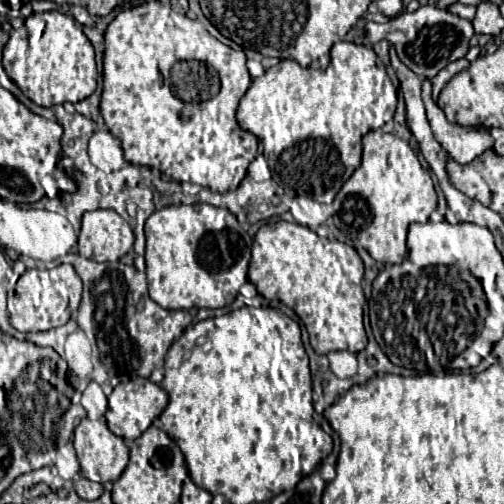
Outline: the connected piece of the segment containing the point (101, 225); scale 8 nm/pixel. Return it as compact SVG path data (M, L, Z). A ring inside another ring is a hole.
M90 211L82 217L78 253L98 263L120 261L134 245L130 223L116 211Z

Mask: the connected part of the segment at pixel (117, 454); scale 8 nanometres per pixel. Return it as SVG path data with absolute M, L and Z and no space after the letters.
M82 419L80 425L74 429L74 449L80 461L80 473L96 483L112 483L118 479L118 475L122 475L122 471L126 469L128 463L128 447L124 443L122 437L114 435L104 419Z

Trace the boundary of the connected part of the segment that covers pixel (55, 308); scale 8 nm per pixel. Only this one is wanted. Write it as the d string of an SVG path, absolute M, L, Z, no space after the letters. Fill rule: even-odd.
M60 265L54 269L28 269L16 283L14 297L8 303L8 317L14 329L22 333L38 333L62 327L68 323L72 311L80 305L82 279L72 265Z

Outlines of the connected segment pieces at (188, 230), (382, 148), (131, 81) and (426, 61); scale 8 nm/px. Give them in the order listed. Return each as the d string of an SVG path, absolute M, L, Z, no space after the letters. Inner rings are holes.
M208 203L170 205L150 215L144 231L150 297L164 309L226 307L248 281L252 237L228 209Z
M382 129L370 131L364 139L364 155L362 155L362 165L352 173L352 177L344 183L340 193L336 195L332 207L334 207L334 223L336 227L346 233L352 239L358 239L358 243L370 253L372 259L380 263L402 263L408 249L406 249L406 233L412 223L426 223L430 213L438 205L438 197L434 191L432 177L426 169L422 169L418 155L414 149L408 145L408 141L384 133Z
M150 1L150 3L144 3L144 5L138 5L134 9L126 9L126 11L120 11L114 21L108 25L106 29L106 51L104 51L104 89L102 89L102 99L100 99L100 113L104 117L104 123L108 125L110 133L114 137L118 137L122 141L122 149L124 149L124 157L128 163L134 163L134 165L146 165L146 167L154 167L154 169L160 169L166 177L170 177L172 181L190 181L190 183L196 183L196 185L202 185L202 187L208 187L212 191L218 191L218 193L224 193L224 191L230 191L230 189L236 189L240 185L240 181L246 177L246 171L248 171L248 165L254 161L254 157L258 155L258 139L254 137L252 133L244 131L238 121L236 121L236 109L238 109L238 103L240 99L244 97L244 93L248 91L250 83L252 83L252 77L246 69L246 55L244 51L236 51L224 43L220 43L218 39L214 39L206 27L198 21L198 19L190 19L186 17L186 13L181 6L179 12L172 13L170 9L170 3L162 3L162 1ZM182 59L196 59L196 61L202 61L202 63L208 63L216 69L218 77L220 77L220 93L210 99L210 103L204 103L200 107L188 107L186 103L182 103L178 97L172 95L170 91L170 67L176 63L176 61L182 61Z
M422 5L414 13L400 13L384 25L366 23L366 33L362 33L356 41L360 43L376 43L380 39L388 39L400 57L400 61L410 67L422 79L434 79L434 75L452 61L466 57L470 51L470 39L474 37L472 21L454 15L448 9L438 9L434 5Z

